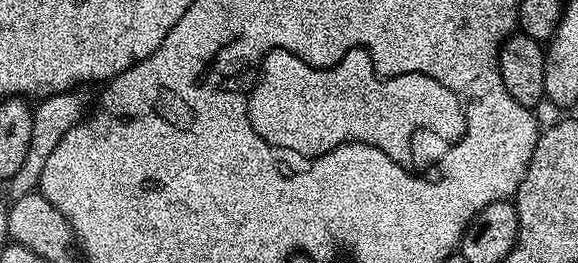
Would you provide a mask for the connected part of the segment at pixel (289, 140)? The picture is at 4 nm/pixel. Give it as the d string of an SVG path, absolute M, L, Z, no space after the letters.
M272 54L268 58L268 66L258 67L260 79L256 87L251 87L246 98L248 123L258 134L261 143L280 142L280 146L292 146L292 150L308 150L308 154L328 154L334 148L344 146L347 142L361 142L367 146L386 152L395 162L407 163L414 147L408 142L409 131L416 126L431 126L438 134L452 142L460 133L461 122L459 106L456 98L444 90L444 86L436 86L436 82L428 82L428 78L396 78L396 82L376 82L372 78L372 70L368 70L368 58L348 58L340 70L308 70L308 66L300 66L291 54Z

